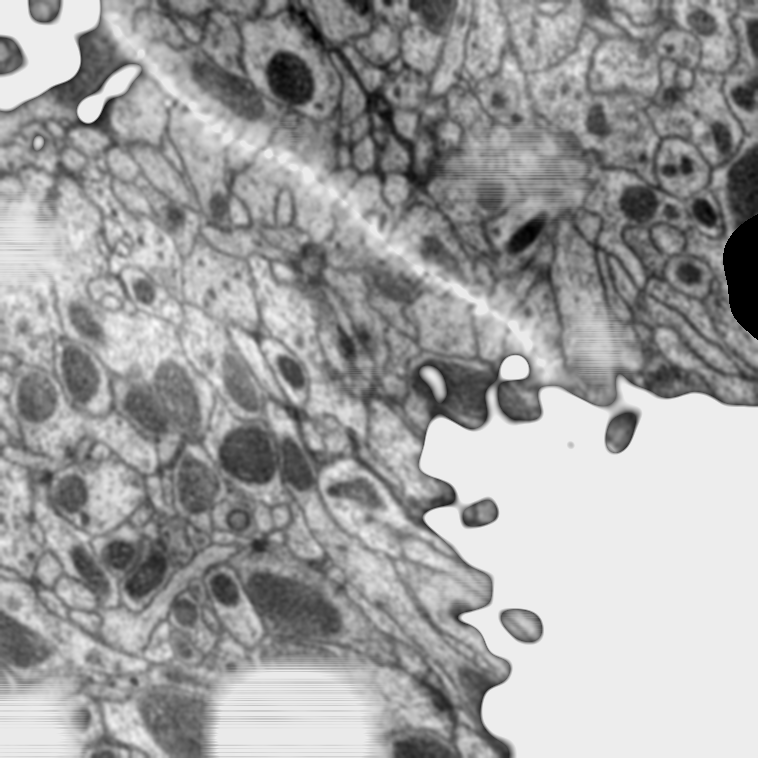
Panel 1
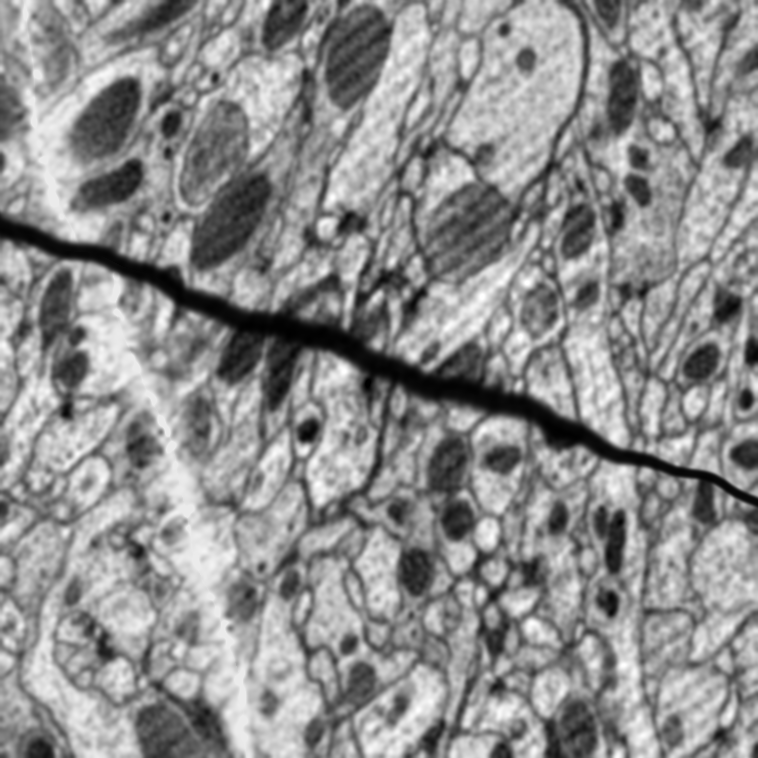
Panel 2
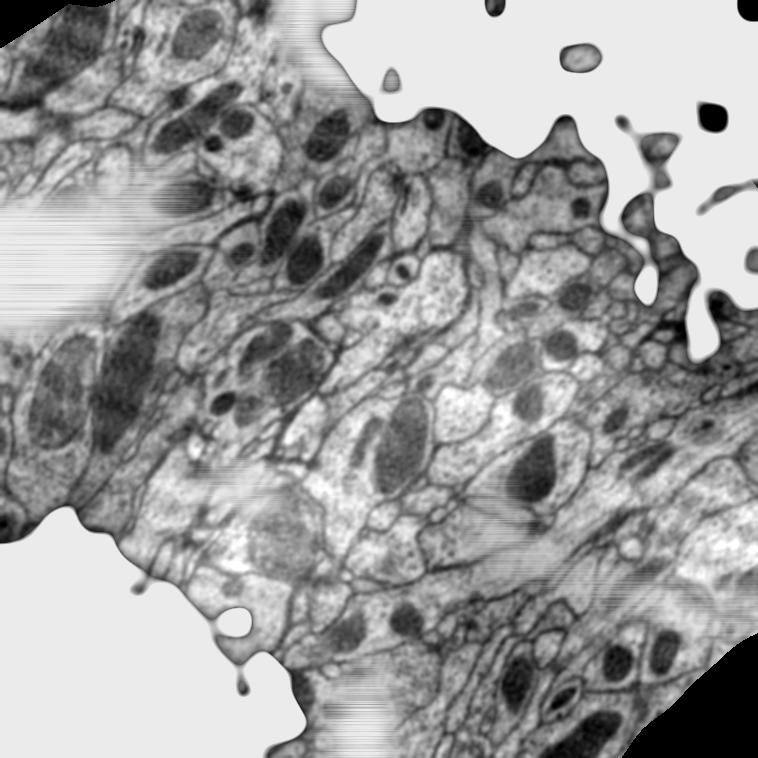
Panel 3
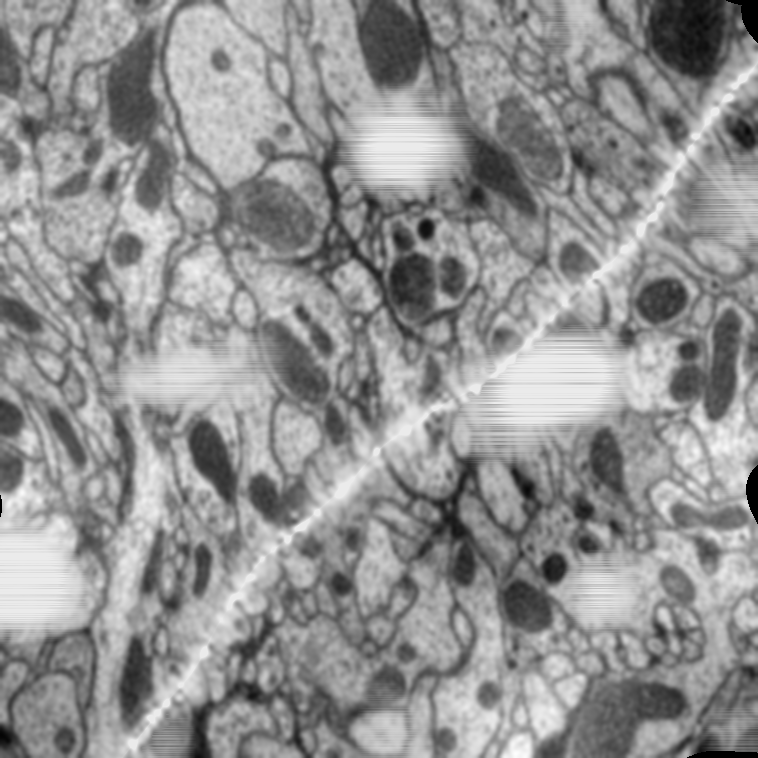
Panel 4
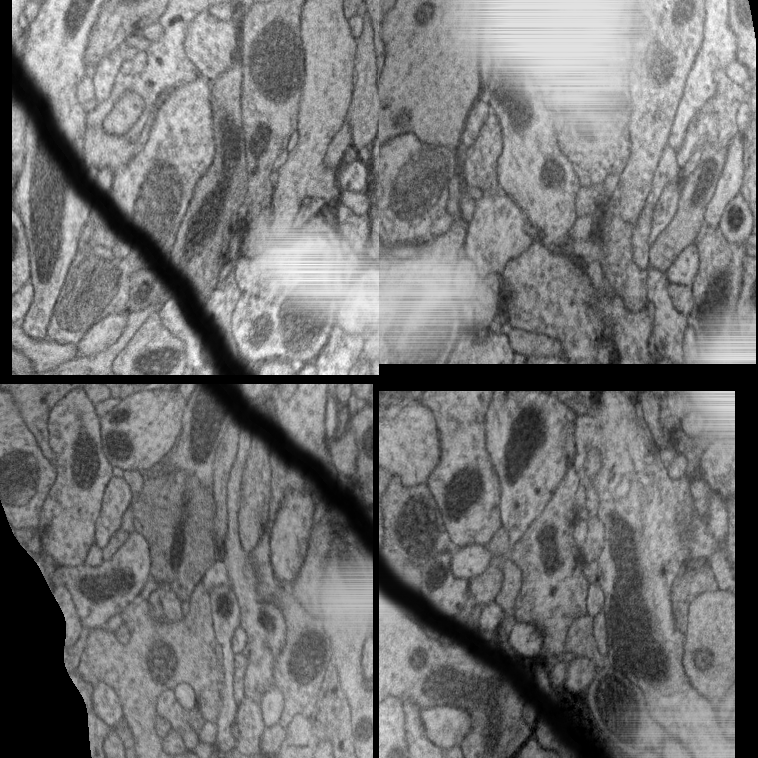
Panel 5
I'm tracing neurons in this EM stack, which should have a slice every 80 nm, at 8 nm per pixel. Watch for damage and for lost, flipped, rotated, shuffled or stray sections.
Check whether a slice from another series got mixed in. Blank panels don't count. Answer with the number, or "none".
none

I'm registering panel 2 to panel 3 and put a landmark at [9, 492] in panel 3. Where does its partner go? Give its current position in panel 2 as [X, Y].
[256, 48]

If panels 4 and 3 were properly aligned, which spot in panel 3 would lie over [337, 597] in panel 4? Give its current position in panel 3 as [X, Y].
[590, 293]

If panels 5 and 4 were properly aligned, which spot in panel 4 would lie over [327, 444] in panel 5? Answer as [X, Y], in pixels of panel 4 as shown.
[375, 418]

